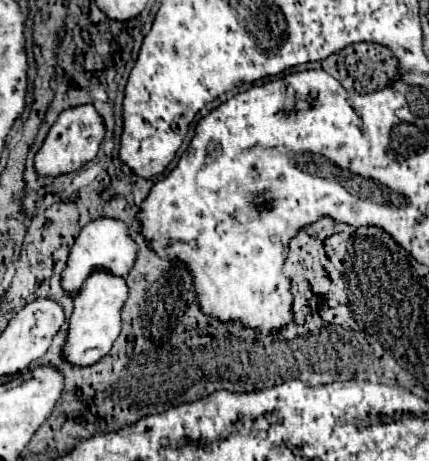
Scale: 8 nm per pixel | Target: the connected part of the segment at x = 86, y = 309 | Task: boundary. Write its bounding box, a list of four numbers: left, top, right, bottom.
[62,271,128,367]

